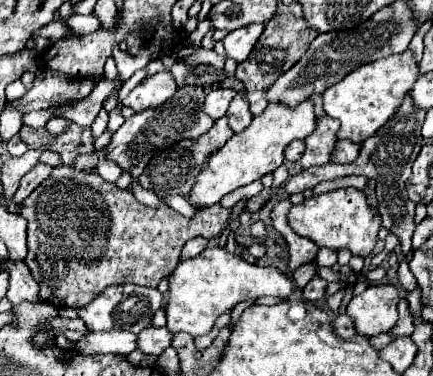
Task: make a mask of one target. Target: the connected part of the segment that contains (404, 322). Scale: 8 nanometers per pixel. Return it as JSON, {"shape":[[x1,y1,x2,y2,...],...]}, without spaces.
{"shape":[[404,299,398,303,398,313,400,313,400,319,398,319,398,323,392,327,392,333,394,333,396,337,400,337,400,335,412,335,412,331,414,331,412,313,410,313,408,303,406,303]]}

